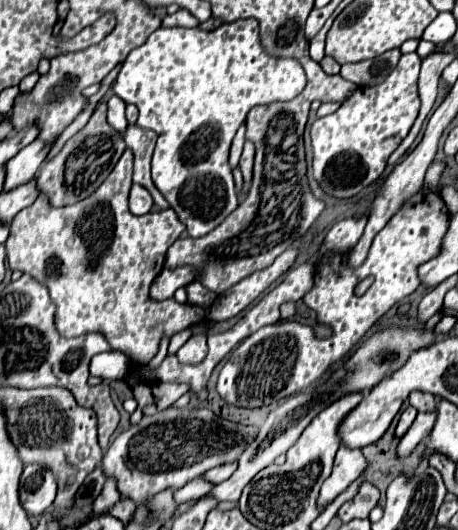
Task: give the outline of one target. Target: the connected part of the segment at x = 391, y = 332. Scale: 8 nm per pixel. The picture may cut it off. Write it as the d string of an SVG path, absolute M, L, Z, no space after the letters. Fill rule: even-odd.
M384 329L376 335L372 335L350 359L336 365L324 379L320 379L314 389L306 389L302 393L296 393L296 395L288 397L278 409L274 409L268 415L266 423L260 427L258 437L254 439L254 445L250 445L250 449L246 449L246 453L242 453L238 469L234 471L234 475L228 481L218 483L206 497L214 497L216 501L238 501L242 489L252 481L252 477L260 469L274 463L274 459L278 455L286 453L298 441L298 437L302 435L306 425L320 413L322 407L330 405L330 401L336 401L338 397L342 397L342 393L350 393L350 391L364 391L366 393L382 377L386 377L386 375L394 373L398 367L402 367L402 363L408 359L408 355L412 351L428 347L434 341L436 341L436 337L432 335L432 331L416 331L416 329Z

